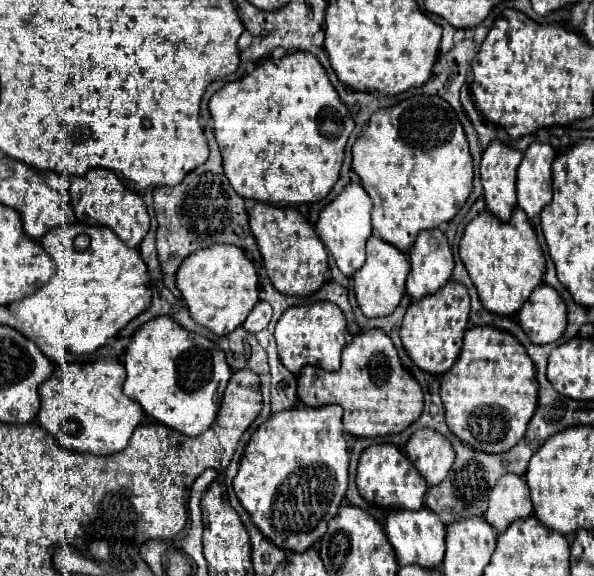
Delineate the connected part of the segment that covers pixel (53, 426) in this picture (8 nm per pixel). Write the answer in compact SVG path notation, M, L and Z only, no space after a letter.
M98 358L92 362L72 362L72 364L64 364L64 368L58 366L56 372L46 382L40 384L38 424L44 426L44 430L48 430L50 434L54 434L56 440L64 448L70 448L76 452L108 456L108 454L124 450L134 428L140 424L144 416L144 410L138 406L138 402L134 402L122 392L124 374L126 370L122 362L118 362L116 358Z

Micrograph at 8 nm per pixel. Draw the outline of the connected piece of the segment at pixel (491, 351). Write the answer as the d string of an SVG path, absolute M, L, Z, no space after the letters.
M476 326L464 334L460 358L440 382L448 428L466 446L488 454L516 446L538 406L534 362L512 334L492 326Z

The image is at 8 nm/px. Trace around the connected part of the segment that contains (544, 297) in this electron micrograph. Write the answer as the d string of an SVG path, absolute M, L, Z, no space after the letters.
M542 284L524 302L518 320L534 344L550 344L566 330L566 304L554 288Z

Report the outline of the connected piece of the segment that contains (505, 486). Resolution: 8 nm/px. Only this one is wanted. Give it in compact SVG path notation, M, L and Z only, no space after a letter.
M504 474L490 494L490 506L484 514L488 524L502 534L514 520L532 516L532 502L524 478L516 474Z

